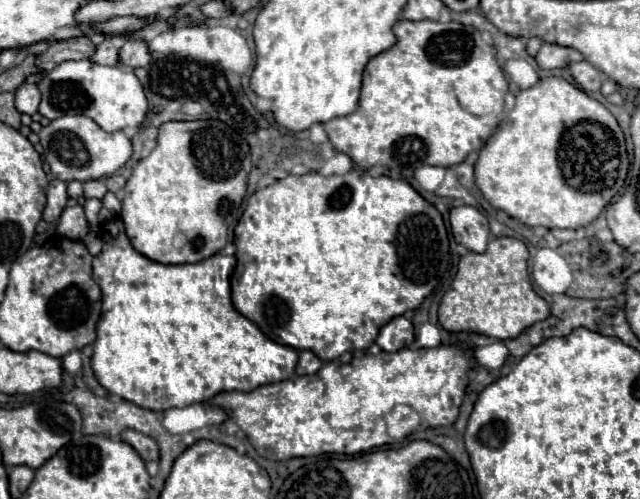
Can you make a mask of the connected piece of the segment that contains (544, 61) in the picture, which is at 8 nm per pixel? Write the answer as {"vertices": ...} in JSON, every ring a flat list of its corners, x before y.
{"vertices":[[542,43,538,55,536,55,536,63,540,65,540,69,564,69,570,63,582,61,584,57,568,47,560,47,560,45,552,45,552,43]]}

